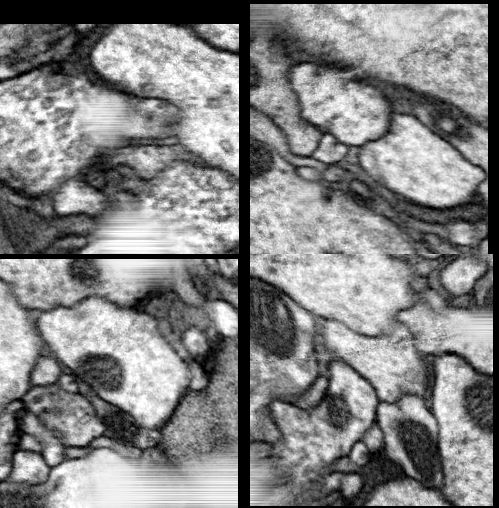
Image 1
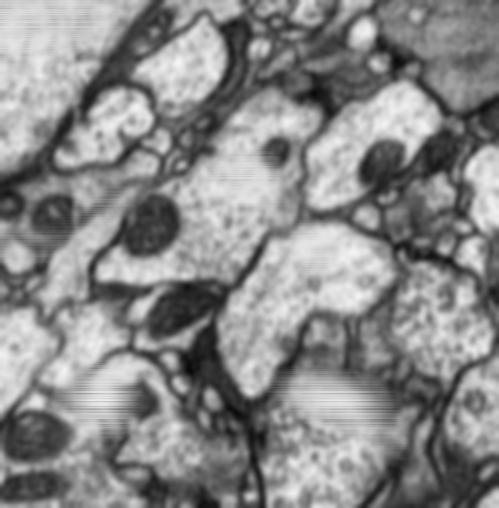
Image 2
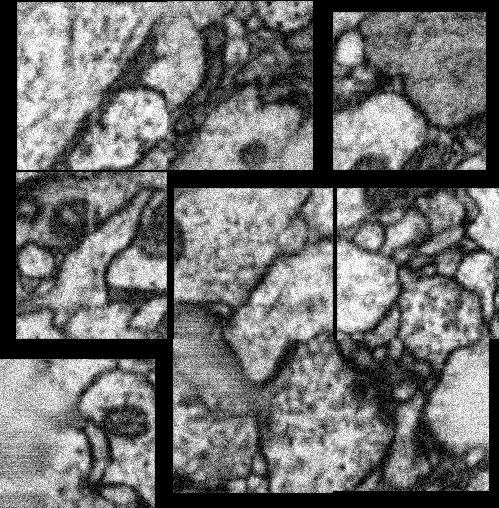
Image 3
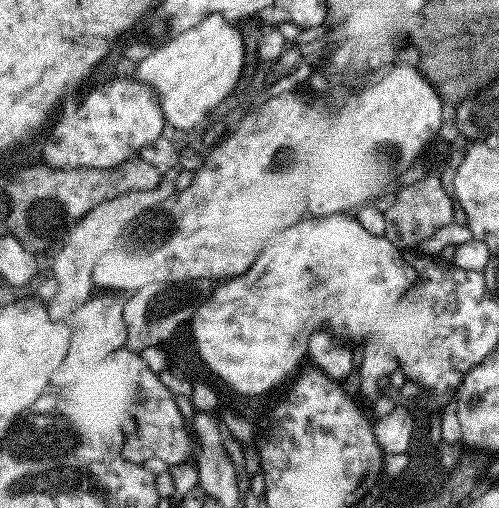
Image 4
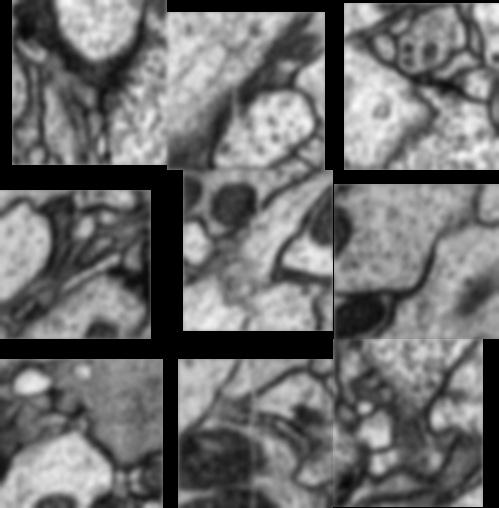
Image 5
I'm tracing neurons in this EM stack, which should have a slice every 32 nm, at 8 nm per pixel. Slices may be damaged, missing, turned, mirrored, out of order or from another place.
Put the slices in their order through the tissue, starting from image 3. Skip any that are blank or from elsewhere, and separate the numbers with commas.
3, 2, 1, 4, 5

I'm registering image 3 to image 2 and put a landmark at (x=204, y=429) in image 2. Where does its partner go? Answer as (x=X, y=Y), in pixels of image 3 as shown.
(x=210, y=413)

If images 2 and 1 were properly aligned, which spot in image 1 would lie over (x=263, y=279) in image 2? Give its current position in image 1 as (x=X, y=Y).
(x=206, y=59)

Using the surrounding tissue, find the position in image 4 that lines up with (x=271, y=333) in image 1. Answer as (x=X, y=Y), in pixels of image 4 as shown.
(x=58, y=435)

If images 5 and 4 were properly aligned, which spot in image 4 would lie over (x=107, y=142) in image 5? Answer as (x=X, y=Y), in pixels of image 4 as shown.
(x=264, y=479)

